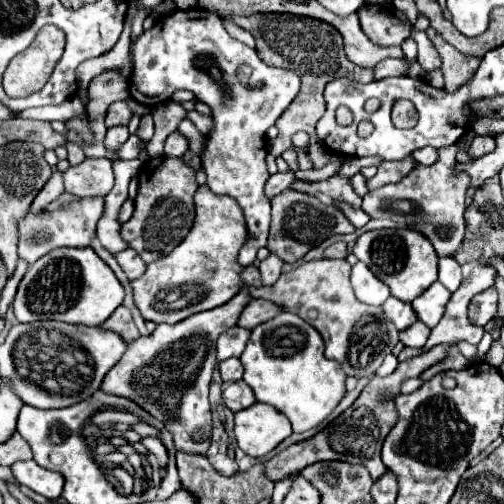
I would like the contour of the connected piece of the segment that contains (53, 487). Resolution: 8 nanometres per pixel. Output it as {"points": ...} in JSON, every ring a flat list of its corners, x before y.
{"points":[[30,460,30,462,16,462,10,468,12,468,12,474,14,474,18,484,28,486,30,490,34,490,36,494,42,494,48,500,60,498,62,486,64,486,64,478,60,476,60,472,44,470,34,460]]}

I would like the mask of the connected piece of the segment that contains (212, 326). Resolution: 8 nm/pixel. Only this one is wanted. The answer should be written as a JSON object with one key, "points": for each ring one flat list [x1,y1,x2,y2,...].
{"points":[[240,290,236,298,214,310,198,312,174,326,156,326,150,336,142,336,128,346,120,364,116,364,116,368,104,378,102,390,126,396,148,410,154,418,162,420,174,436,176,450,206,454,212,428,208,386,216,366,216,340,222,332,236,326,248,300,248,292]]}

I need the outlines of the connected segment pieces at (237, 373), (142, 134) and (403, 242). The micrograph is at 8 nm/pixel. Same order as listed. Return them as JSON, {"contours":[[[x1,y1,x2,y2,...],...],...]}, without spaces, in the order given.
{"contours":[[[228,358,228,360,220,362,218,368,220,368,220,376,222,376,222,380,232,380,232,382,242,380,244,368,242,368,242,362,240,362,238,358]],[[146,114,146,116,140,118,140,126,138,126,138,130,136,130,136,136,138,136,142,142,148,142,148,140,152,138,152,134,154,134,154,122,152,122,152,116]],[[372,230,364,232,354,248,352,254,364,262,374,276,378,276,392,292,392,296,400,298,402,302,412,302,418,298,424,290,430,288,430,284,436,282,438,278,438,256,434,246,430,244,428,238,424,238,420,232,414,230]]]}

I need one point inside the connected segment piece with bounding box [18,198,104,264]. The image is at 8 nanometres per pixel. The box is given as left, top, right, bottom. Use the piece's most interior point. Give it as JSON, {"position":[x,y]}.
{"position":[76,225]}

